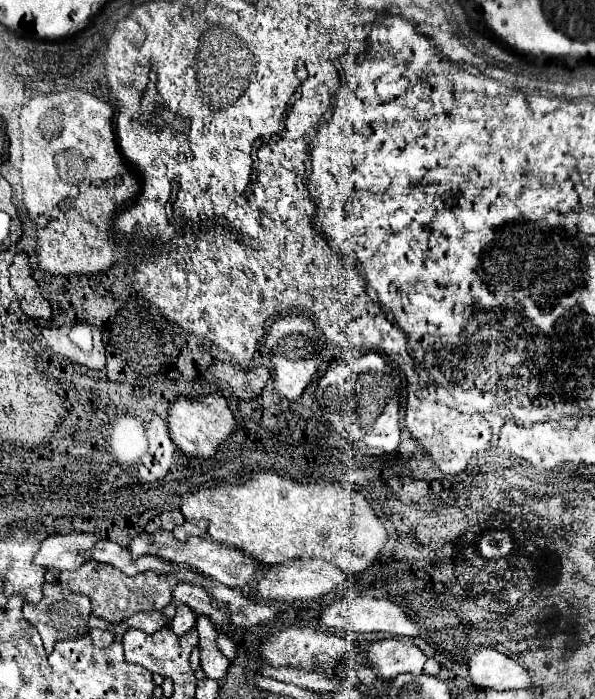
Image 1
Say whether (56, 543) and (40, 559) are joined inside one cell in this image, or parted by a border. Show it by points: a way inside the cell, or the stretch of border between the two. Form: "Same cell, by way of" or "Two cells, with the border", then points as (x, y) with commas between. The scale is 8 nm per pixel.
Same cell, by way of (50, 554)

